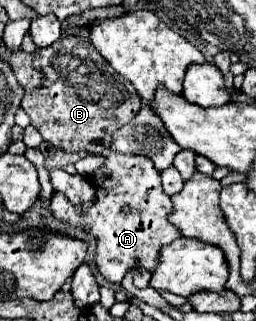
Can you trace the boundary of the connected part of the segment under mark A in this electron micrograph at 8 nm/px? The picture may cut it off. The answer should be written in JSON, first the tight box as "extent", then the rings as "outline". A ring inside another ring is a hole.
{"extent":[51,152,181,282],"outline":[[[105,152],[103,154],[107,160],[105,164],[91,174],[91,184],[97,190],[97,198],[95,204],[91,206],[83,206],[79,208],[77,204],[71,204],[63,194],[53,194],[51,198],[51,210],[59,220],[69,222],[71,226],[81,226],[85,230],[89,230],[95,238],[97,238],[97,268],[99,272],[109,280],[109,282],[121,282],[125,272],[131,268],[145,268],[149,272],[153,272],[157,268],[157,256],[161,252],[161,246],[173,242],[175,238],[181,236],[179,228],[173,228],[173,224],[169,222],[169,212],[171,212],[171,200],[169,196],[163,192],[161,188],[161,180],[159,180],[159,172],[153,168],[153,162],[147,156],[121,156],[117,152]],[[123,206],[129,206],[131,212],[123,214]]]}

